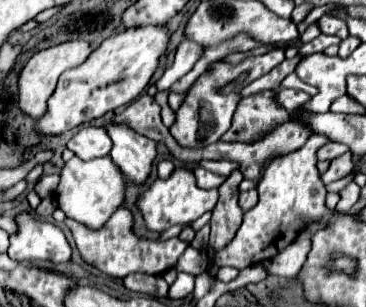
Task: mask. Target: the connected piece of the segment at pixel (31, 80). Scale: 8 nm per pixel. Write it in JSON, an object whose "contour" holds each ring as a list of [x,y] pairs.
{"contour":[[[65,41],[61,45],[49,47],[37,55],[33,55],[19,77],[19,107],[23,109],[23,113],[31,115],[33,119],[39,119],[41,115],[45,115],[47,99],[53,95],[59,75],[71,67],[81,65],[89,55],[91,55],[91,45],[87,41]]]}

